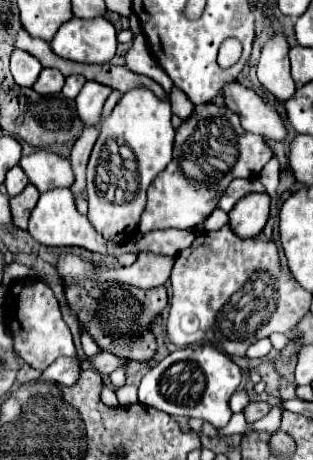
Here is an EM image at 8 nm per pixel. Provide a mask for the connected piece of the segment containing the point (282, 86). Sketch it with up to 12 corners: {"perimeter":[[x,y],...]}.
{"perimeter":[[282,34],[264,44],[258,82],[278,102],[296,94]]}

